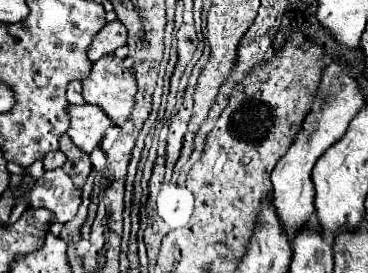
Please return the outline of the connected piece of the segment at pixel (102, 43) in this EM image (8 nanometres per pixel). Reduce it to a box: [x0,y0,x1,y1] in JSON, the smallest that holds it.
[87,21,127,61]

